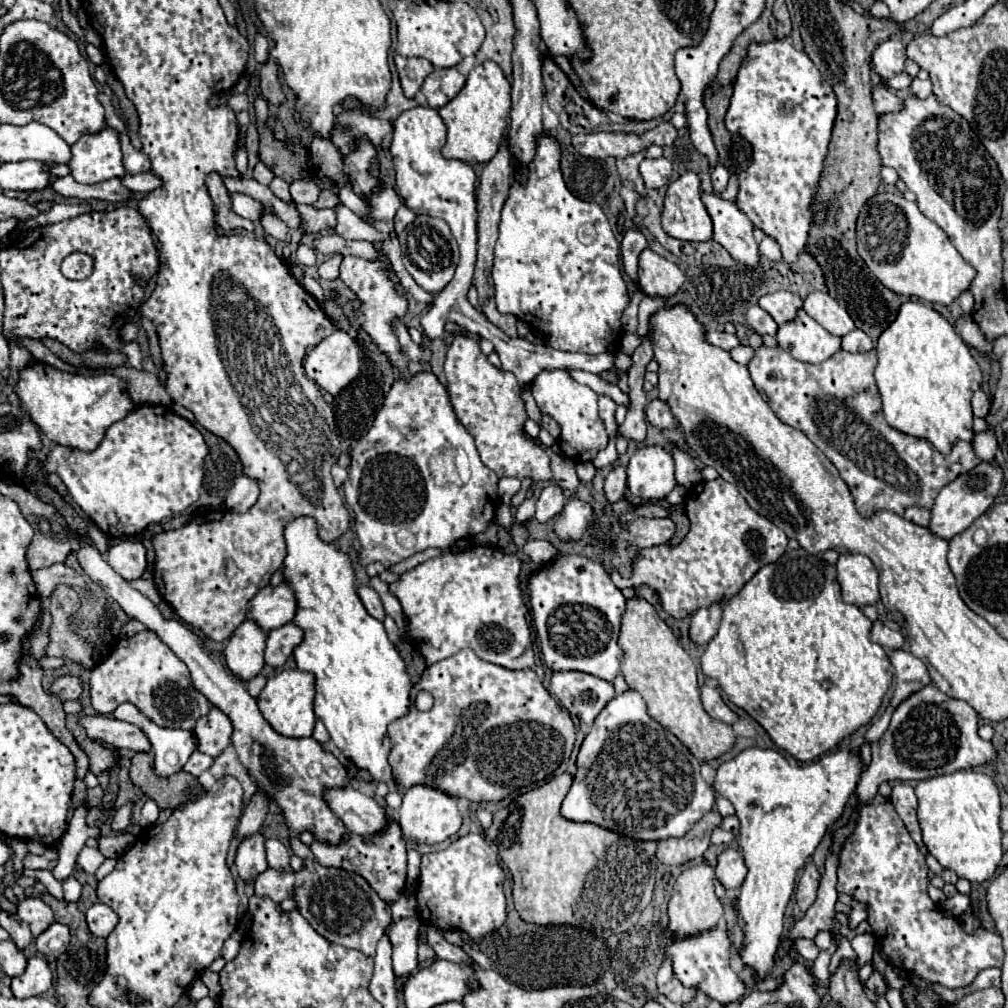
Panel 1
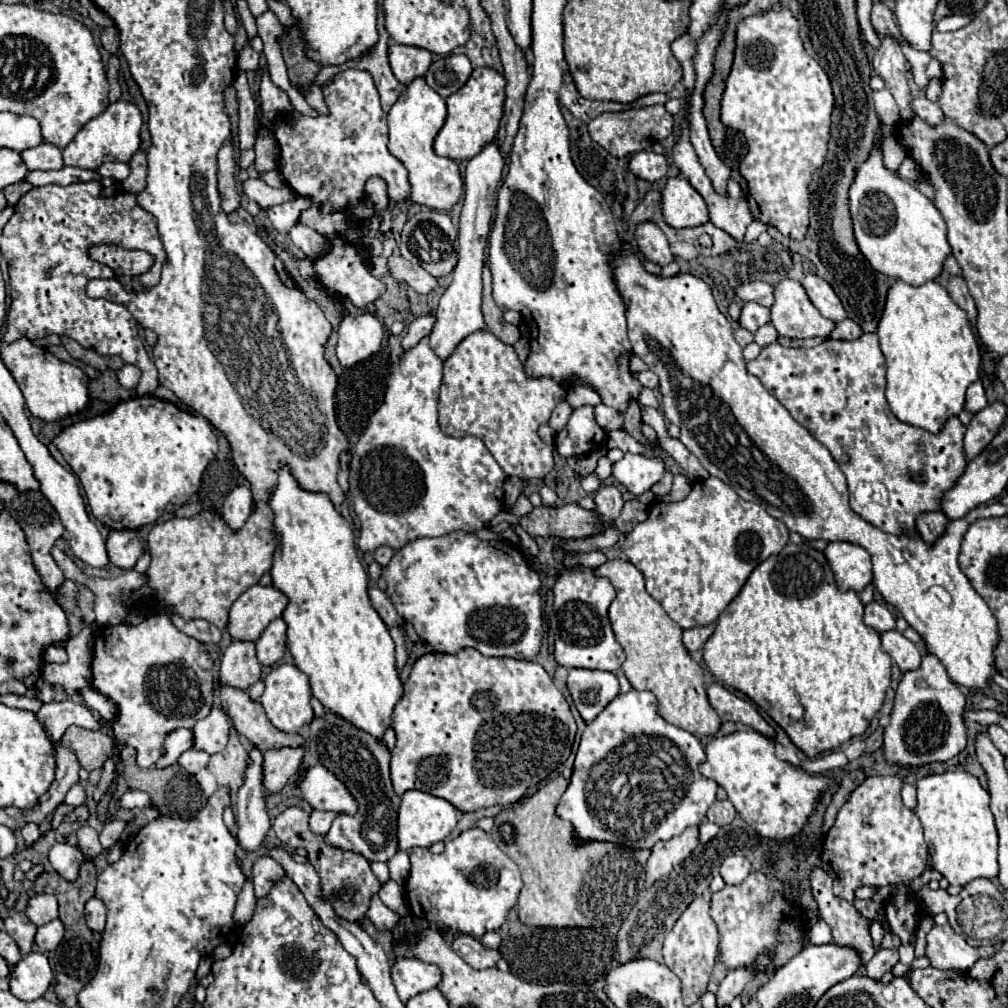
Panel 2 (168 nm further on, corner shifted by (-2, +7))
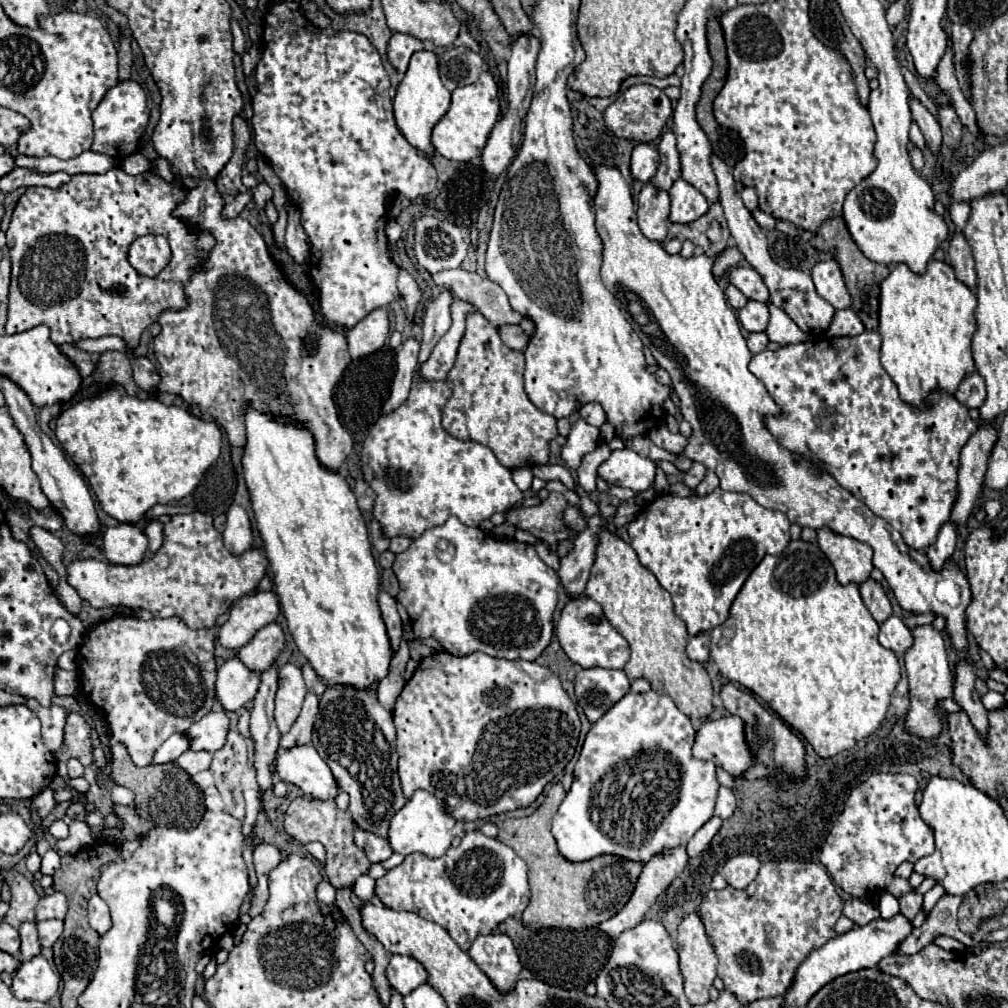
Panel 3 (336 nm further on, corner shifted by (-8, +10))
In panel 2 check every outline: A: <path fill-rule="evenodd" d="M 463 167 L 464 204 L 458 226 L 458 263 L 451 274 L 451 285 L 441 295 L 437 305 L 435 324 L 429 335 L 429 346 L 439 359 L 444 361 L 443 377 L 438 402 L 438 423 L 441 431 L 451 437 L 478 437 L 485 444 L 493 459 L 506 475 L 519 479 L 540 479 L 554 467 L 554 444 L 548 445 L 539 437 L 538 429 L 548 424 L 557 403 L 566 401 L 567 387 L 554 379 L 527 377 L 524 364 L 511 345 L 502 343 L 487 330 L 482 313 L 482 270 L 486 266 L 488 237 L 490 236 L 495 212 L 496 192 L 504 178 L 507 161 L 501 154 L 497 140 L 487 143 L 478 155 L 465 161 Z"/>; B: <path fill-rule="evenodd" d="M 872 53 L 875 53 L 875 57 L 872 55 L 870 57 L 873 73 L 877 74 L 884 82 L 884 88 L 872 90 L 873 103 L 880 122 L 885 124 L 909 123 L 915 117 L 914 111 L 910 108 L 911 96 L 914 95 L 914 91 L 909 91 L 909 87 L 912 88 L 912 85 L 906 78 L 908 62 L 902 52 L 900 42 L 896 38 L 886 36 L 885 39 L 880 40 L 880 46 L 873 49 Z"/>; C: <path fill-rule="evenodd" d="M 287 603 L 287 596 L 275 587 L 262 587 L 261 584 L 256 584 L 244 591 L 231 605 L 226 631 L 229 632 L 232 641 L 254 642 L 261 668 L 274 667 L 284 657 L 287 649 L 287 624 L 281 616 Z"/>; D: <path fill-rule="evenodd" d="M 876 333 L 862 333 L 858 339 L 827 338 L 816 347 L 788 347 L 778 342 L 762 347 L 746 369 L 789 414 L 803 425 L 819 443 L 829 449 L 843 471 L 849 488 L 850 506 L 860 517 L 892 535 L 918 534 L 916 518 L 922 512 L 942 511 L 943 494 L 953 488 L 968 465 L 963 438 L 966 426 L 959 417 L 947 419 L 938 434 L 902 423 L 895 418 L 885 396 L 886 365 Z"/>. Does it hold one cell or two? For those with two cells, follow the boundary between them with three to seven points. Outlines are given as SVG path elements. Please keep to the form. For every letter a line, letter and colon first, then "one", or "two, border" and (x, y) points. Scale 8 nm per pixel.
A: two, border (485, 328), (471, 332), (450, 353), (445, 361)
B: two, border (884, 88), (889, 91), (896, 103), (900, 121)
C: two, border (280, 617), (275, 618), (254, 642)
D: one

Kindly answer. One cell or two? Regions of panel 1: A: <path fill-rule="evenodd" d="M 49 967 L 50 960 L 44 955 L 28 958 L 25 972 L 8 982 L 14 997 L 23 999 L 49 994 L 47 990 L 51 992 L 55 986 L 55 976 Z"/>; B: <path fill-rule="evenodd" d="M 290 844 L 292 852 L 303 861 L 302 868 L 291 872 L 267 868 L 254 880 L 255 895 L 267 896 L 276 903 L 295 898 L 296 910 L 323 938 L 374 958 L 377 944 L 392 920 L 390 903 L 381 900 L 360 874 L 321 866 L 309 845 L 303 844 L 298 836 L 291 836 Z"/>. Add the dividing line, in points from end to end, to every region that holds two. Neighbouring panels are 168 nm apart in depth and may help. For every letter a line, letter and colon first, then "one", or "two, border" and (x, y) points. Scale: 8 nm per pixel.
A: one
B: one

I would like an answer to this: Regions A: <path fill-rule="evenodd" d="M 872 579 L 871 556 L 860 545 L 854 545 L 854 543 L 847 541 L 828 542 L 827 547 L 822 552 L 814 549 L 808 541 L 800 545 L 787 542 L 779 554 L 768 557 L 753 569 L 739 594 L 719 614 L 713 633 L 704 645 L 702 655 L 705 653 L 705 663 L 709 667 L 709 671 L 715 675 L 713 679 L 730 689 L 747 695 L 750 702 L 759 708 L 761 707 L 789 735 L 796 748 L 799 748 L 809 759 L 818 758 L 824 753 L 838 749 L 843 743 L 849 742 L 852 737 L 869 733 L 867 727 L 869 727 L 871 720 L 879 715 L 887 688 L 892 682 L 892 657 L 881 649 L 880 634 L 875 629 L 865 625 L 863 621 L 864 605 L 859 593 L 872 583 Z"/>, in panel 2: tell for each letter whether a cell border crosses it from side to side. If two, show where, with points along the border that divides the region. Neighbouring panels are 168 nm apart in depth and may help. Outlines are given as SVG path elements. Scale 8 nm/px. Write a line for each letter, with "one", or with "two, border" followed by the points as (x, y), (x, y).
A: two, border (823, 552), (832, 571), (836, 586), (840, 590), (851, 589), (858, 594)

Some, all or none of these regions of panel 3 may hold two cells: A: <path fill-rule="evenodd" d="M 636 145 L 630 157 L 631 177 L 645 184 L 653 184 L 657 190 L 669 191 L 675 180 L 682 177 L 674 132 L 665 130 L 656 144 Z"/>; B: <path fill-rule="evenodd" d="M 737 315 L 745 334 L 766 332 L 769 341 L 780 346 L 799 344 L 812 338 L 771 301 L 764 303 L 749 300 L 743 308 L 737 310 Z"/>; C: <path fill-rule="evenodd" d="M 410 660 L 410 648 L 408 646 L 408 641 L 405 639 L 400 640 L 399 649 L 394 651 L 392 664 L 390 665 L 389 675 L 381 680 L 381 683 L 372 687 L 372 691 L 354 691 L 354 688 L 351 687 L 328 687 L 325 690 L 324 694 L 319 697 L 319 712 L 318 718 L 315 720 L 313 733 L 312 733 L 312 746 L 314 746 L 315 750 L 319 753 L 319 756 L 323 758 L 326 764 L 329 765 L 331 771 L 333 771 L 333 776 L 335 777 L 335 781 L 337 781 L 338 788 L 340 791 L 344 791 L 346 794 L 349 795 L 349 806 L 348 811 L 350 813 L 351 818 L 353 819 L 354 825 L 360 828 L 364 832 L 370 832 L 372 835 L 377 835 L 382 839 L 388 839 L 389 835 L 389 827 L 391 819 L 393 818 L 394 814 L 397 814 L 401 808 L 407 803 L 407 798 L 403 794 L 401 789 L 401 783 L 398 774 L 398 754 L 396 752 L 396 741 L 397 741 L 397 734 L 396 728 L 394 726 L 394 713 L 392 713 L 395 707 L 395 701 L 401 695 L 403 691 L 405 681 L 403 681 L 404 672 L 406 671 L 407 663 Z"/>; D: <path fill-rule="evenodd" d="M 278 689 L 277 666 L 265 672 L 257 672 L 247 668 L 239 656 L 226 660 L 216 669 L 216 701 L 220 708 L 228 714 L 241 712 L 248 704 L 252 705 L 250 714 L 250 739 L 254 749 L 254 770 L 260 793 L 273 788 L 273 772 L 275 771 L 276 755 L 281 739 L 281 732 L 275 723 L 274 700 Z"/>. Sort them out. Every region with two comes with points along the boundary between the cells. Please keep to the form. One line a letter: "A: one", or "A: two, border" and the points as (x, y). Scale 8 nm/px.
A: two, border (656, 143), (659, 164), (650, 182)
B: two, border (767, 303), (769, 319), (764, 331)
C: two, border (375, 686), (376, 700), (386, 710), (391, 712)
D: two, border (260, 673), (260, 683), (251, 703)

